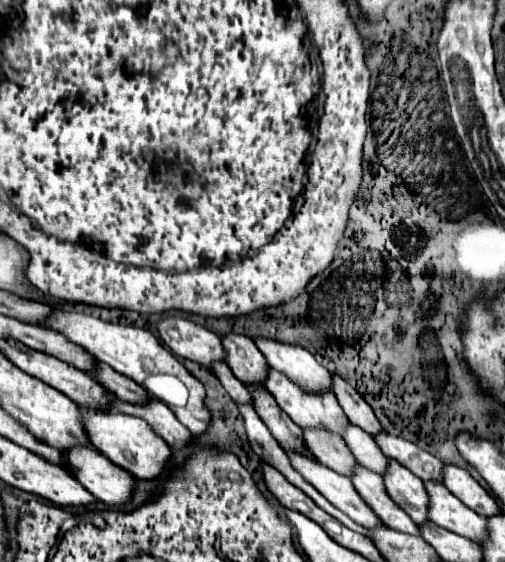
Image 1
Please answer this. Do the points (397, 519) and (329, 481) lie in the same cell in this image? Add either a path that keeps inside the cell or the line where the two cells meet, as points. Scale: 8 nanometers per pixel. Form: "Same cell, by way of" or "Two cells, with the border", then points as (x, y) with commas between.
Two cells, with the border (349, 476), (355, 491), (382, 521), (382, 524)

